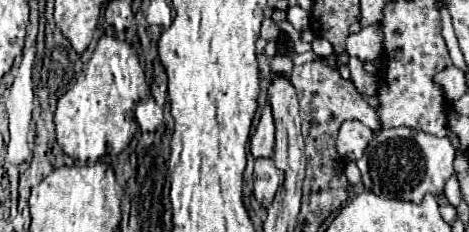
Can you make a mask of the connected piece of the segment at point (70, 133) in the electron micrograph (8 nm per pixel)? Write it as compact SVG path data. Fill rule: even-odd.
M116 36L100 38L86 70L57 102L54 114L57 143L70 158L76 158L80 162L122 152L138 130L134 108L142 98L148 96L150 86L144 80L144 70L140 66L136 50Z

